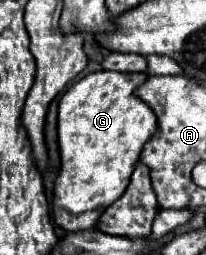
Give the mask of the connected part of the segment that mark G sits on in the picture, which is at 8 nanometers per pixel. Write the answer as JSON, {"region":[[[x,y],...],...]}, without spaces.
{"region":[[[95,71],[79,79],[63,93],[57,109],[57,141],[61,165],[53,187],[53,219],[63,231],[93,229],[95,221],[99,221],[99,213],[103,213],[103,207],[111,205],[111,201],[119,199],[123,195],[123,189],[127,189],[131,169],[135,169],[135,161],[139,161],[145,141],[157,129],[157,117],[151,113],[151,109],[147,109],[147,105],[143,105],[143,101],[137,101],[137,97],[133,95],[135,87],[145,79],[145,73],[137,75]]]}

